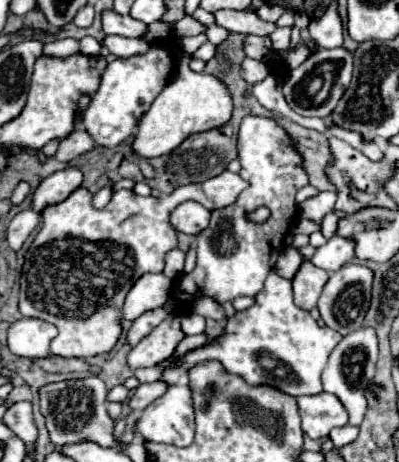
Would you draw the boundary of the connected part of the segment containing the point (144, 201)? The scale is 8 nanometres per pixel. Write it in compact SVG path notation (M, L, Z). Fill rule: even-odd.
M224 171L218 177L184 185L160 197L140 197L122 189L112 195L104 209L94 209L92 193L78 187L66 201L42 211L42 227L22 269L20 313L58 327L58 337L52 341L54 355L94 357L108 353L120 337L120 315L130 287L144 273L160 273L164 255L178 245L168 221L172 209L188 199L206 205L210 211L222 209L232 205L246 187L248 183L240 175Z

